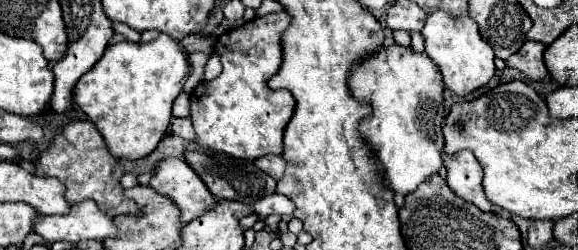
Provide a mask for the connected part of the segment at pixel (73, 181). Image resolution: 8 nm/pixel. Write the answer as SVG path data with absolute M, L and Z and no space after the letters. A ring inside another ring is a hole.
M74 121L74 123L66 125L60 133L56 133L50 149L44 151L36 163L36 175L60 179L66 185L66 199L72 205L92 199L110 217L140 213L140 207L136 205L136 201L124 197L124 189L120 185L124 167L108 151L102 133L94 127L92 121Z

